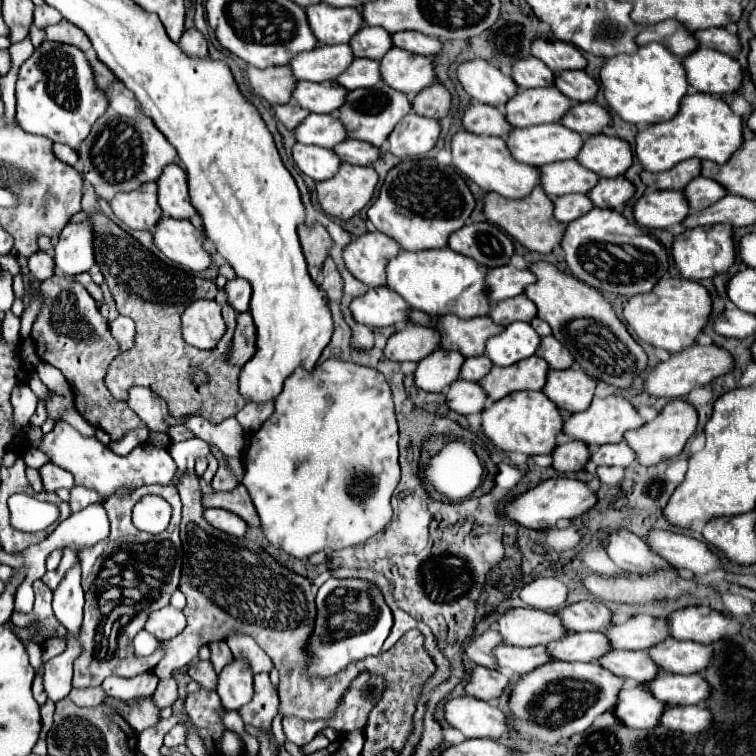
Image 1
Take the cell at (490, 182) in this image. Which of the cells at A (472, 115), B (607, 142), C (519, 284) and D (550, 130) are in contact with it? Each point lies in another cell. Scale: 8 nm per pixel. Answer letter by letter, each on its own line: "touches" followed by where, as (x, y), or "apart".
A: touches (482, 134)
B: apart
C: apart
D: touches (516, 159)

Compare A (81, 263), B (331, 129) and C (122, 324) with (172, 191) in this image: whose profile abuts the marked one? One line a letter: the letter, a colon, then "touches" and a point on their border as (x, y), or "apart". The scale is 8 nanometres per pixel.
A: apart
B: apart
C: apart

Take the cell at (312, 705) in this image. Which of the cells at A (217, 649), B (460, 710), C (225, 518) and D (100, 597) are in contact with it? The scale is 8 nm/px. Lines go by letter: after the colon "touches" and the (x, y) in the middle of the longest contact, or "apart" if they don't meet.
A: touches (215, 639)
B: apart
C: touches (220, 529)
D: touches (180, 537)

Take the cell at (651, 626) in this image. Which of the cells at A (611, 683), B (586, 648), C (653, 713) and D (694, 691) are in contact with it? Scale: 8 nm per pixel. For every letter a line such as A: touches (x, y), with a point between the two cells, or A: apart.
A: apart
B: touches (607, 639)
C: apart
D: apart

